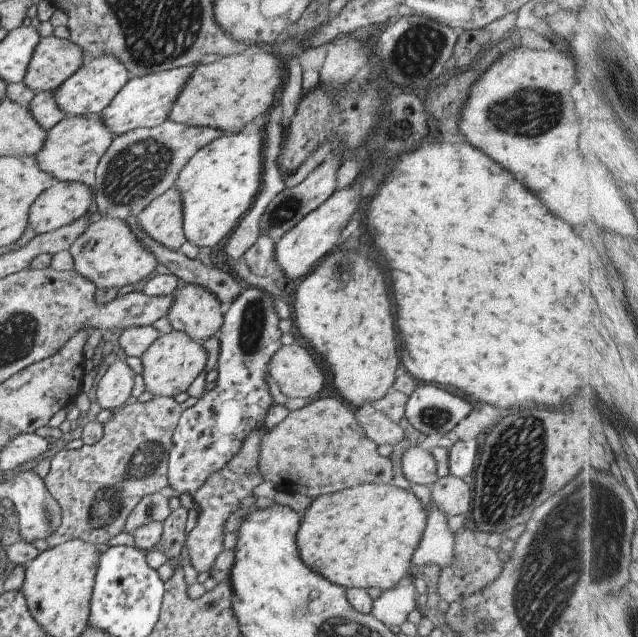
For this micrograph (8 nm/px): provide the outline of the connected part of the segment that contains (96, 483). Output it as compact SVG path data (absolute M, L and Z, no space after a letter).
M155 397L149 402L130 402L114 410L103 425L104 436L80 450L62 450L50 460L50 472L44 478L46 489L61 509L61 524L45 541L49 548L73 539L90 540L94 545L106 544L124 531L128 516L142 498L153 493L166 492L169 481L169 457L172 438L182 415L181 404L174 397Z

